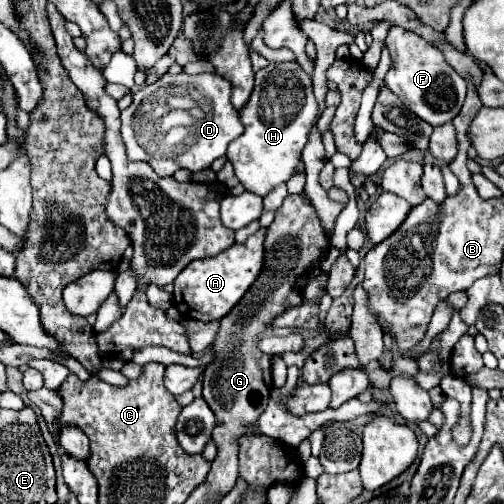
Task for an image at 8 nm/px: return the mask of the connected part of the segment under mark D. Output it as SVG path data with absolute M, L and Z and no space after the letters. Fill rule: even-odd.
M164 74L160 76L154 84L148 84L144 88L140 88L138 92L134 92L134 102L122 110L122 140L126 146L126 154L130 160L134 162L148 162L152 166L152 170L158 176L172 176L178 168L186 168L190 172L198 172L208 168L216 158L226 154L228 144L238 138L244 132L244 126L238 118L236 108L230 104L230 82L218 74L198 74L198 76L190 76L190 74ZM178 114L178 126L186 126L184 138L178 144L170 142L170 128L172 128L172 116Z

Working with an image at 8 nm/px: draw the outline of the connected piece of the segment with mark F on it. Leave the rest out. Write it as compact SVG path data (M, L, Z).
M392 26L386 44L392 56L392 64L386 72L384 84L402 100L402 104L406 104L406 108L410 108L416 116L430 122L432 126L452 122L466 98L464 78L444 60L438 48L434 48L430 42L410 30Z

